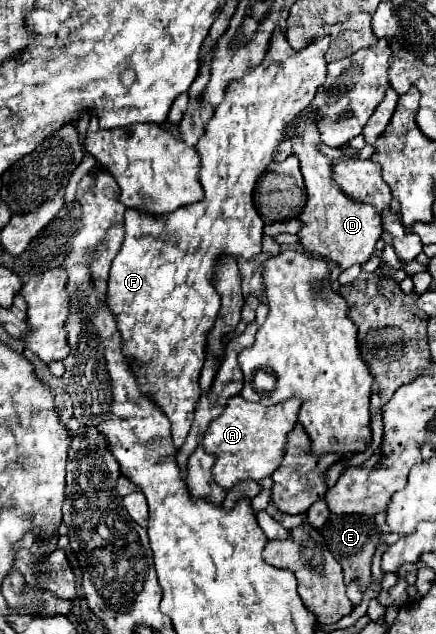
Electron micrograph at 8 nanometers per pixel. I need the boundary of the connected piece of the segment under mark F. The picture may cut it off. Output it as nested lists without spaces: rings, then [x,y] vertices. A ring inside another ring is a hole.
[[[275,32],[265,60],[241,80],[231,82],[225,100],[217,106],[205,134],[197,142],[201,158],[199,182],[205,198],[199,204],[183,206],[167,216],[149,216],[135,210],[125,212],[125,240],[111,264],[107,304],[111,314],[117,318],[117,328],[123,338],[123,354],[131,362],[137,384],[141,384],[141,392],[151,396],[161,412],[169,416],[171,436],[177,450],[185,444],[193,424],[195,404],[201,396],[199,374],[205,362],[205,340],[221,308],[221,298],[211,284],[213,268],[221,256],[253,258],[261,252],[263,220],[253,208],[253,188],[257,178],[273,160],[277,146],[285,140],[285,130],[293,124],[297,114],[311,104],[317,88],[323,84],[327,48],[329,38],[321,38],[297,54],[285,36]]]

